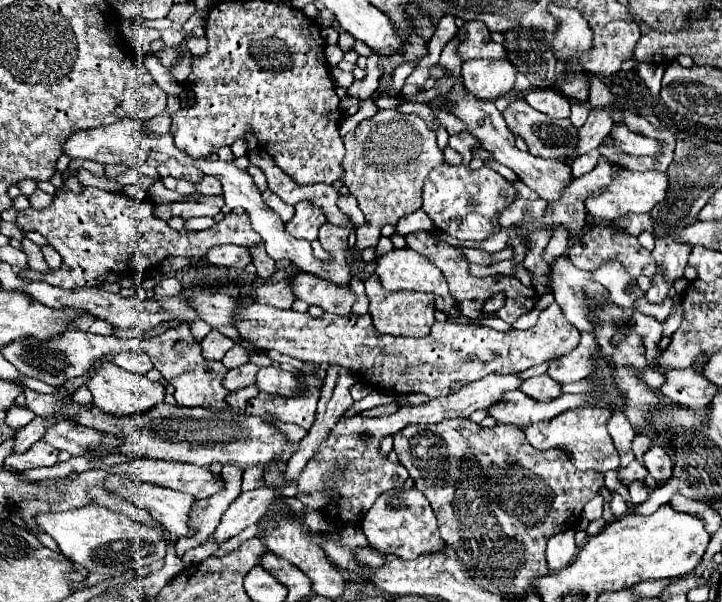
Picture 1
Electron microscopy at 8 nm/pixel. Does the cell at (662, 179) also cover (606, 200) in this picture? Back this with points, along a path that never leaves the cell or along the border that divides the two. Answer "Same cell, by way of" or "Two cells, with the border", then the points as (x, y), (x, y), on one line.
Same cell, by way of (653, 190), (618, 196)

